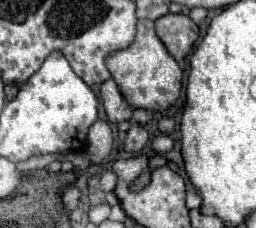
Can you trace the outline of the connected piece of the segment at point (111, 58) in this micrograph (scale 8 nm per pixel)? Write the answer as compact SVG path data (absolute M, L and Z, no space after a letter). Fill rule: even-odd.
M141 19L137 21L137 35L133 43L125 49L113 51L107 55L105 65L115 79L121 95L133 109L149 109L149 111L163 111L171 107L181 93L181 67L177 61L167 53L161 39L155 35L153 21Z

